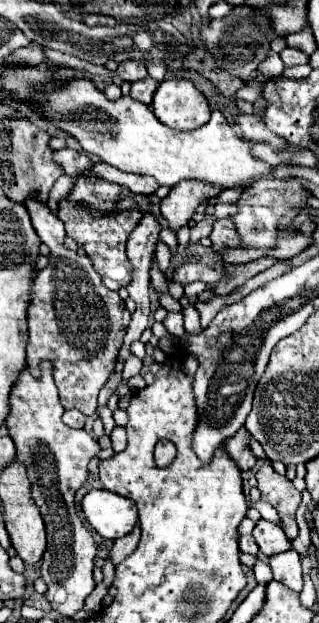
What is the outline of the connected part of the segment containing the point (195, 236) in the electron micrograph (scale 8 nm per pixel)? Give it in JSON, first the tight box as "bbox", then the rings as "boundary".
{"bbox":[190,217,216,243],"boundary":[[[204,217],[200,223],[196,223],[196,225],[192,227],[190,241],[196,243],[196,241],[200,241],[202,237],[208,237],[208,235],[212,233],[212,225],[214,225],[214,221],[216,221],[216,217]]]}

